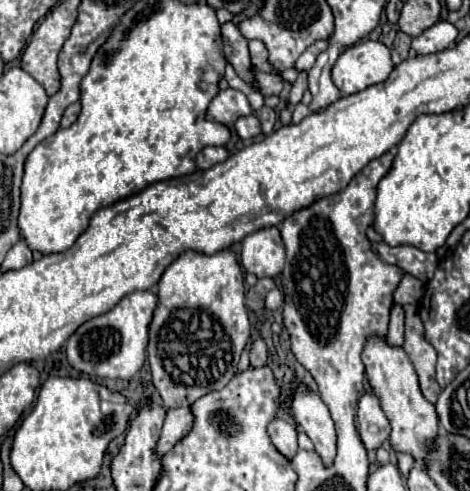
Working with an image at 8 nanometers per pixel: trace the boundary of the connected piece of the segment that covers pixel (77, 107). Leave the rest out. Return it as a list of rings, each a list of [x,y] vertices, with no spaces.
[[[73,103],[73,105],[69,105],[69,107],[65,109],[65,113],[63,113],[61,127],[69,127],[69,125],[71,125],[71,123],[77,119],[79,111],[81,111],[81,103]]]

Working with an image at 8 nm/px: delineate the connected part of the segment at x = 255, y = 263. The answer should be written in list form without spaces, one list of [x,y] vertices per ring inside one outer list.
[[[277,227],[251,233],[241,245],[241,265],[257,279],[277,277],[285,265],[285,245]]]

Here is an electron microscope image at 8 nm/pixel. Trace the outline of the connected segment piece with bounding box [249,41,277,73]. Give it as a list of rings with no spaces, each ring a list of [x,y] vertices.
[[[249,41],[249,53],[251,53],[251,63],[255,67],[259,67],[265,73],[277,73],[269,65],[269,61],[267,61],[267,49],[265,49],[265,45],[261,41]]]

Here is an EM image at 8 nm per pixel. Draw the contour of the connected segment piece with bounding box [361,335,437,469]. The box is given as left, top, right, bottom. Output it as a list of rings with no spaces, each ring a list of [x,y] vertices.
[[[377,335],[367,337],[361,357],[365,363],[367,379],[373,391],[379,395],[381,407],[385,409],[391,421],[393,431],[389,441],[393,449],[413,455],[419,463],[423,463],[423,469],[425,469],[425,461],[423,461],[425,449],[429,449],[429,445],[433,445],[433,437],[437,437],[437,411],[435,411],[435,405],[431,405],[429,401],[425,401],[425,397],[421,397],[413,363],[409,361],[403,347],[389,345],[387,337],[377,337]]]

